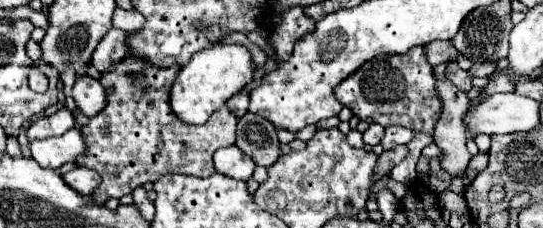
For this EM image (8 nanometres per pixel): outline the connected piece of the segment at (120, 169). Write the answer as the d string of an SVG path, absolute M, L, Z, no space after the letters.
M128 53L120 61L120 65L114 65L114 69L100 75L98 81L104 87L108 101L106 101L104 111L90 117L90 123L80 129L84 145L86 145L86 153L82 153L76 159L76 165L90 167L100 175L102 181L90 195L100 205L104 205L112 197L120 199L122 195L132 193L136 187L140 187L148 181L154 183L168 173L210 177L212 173L216 173L214 163L212 163L214 151L220 149L220 147L234 145L234 141L236 141L236 121L238 119L228 109L228 105L224 105L214 115L210 115L210 121L206 121L206 125L186 125L182 119L178 119L174 115L174 111L170 107L170 89L172 89L172 83L174 83L174 77L178 75L178 71L180 71L178 65L156 67L142 57Z

